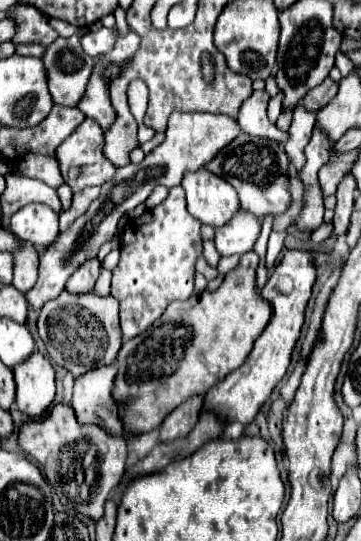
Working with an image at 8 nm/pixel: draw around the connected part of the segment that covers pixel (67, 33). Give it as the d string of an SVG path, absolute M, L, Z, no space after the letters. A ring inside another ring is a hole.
M50 18L49 24L50 26L52 26L52 28L54 28L58 32L58 34L61 37L64 37L64 38L70 37L73 34L81 32L81 30L84 32L84 34L87 34L89 32L88 28L81 29L75 26L72 26L71 24L68 24L67 22L64 22L63 20L60 20L60 19Z

